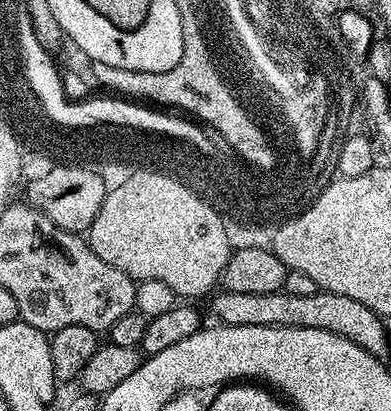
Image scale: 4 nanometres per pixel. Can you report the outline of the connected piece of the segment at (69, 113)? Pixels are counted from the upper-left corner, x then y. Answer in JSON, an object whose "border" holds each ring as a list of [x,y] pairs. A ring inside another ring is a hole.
{"border":[[[22,17],[22,53],[26,53],[26,69],[30,69],[32,89],[36,89],[42,96],[46,110],[49,110],[59,125],[69,123],[74,128],[76,125],[82,125],[82,121],[146,121],[146,125],[158,125],[161,112],[130,99],[119,99],[114,95],[95,95],[85,101],[71,99],[62,86],[58,69],[50,69],[53,58],[50,58],[48,51],[44,51],[44,47],[40,47],[40,41],[36,39],[36,34],[31,33],[30,21],[26,21],[26,17]]]}

